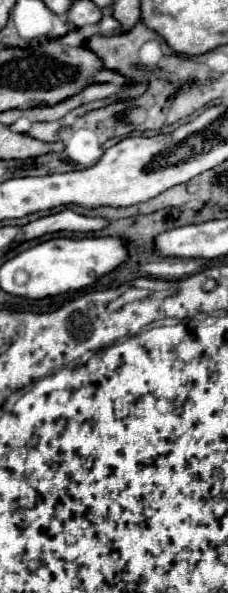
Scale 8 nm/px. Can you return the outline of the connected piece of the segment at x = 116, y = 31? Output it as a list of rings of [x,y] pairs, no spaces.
[[[103,17],[101,23],[99,23],[99,29],[103,35],[121,35],[123,33],[123,27],[121,23],[115,19],[115,17]]]

